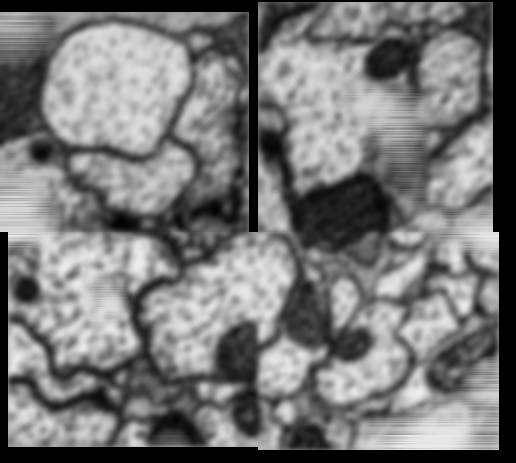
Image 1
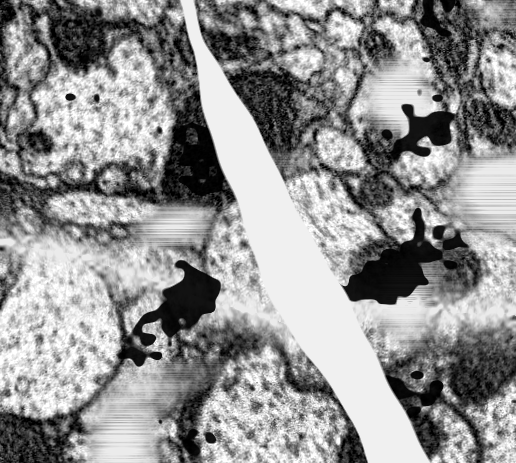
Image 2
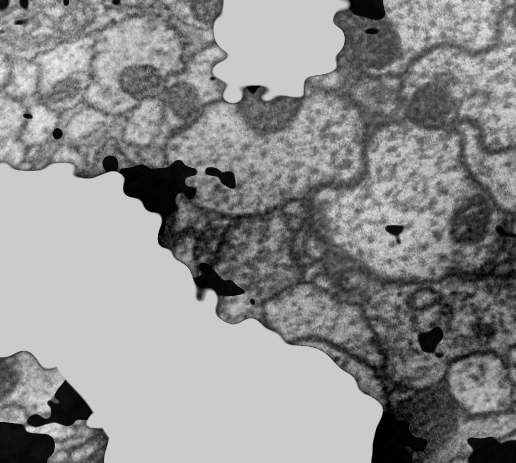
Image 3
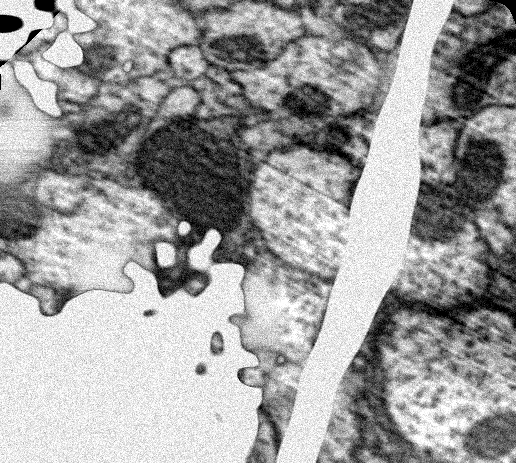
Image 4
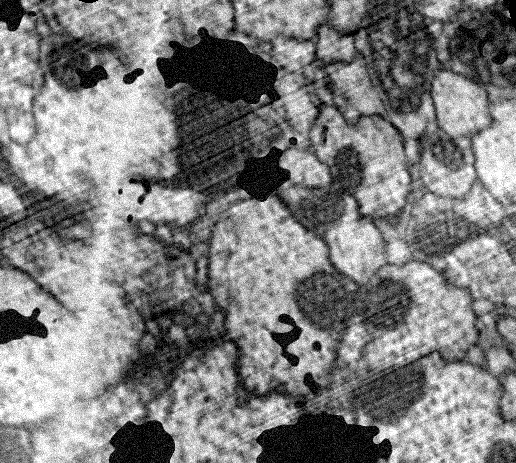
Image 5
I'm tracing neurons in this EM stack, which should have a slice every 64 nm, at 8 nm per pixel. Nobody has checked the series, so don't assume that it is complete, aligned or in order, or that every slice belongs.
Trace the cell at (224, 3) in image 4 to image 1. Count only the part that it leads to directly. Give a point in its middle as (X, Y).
(460, 291)

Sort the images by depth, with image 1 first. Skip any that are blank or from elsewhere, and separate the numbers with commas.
1, 5, 3, 2, 4

